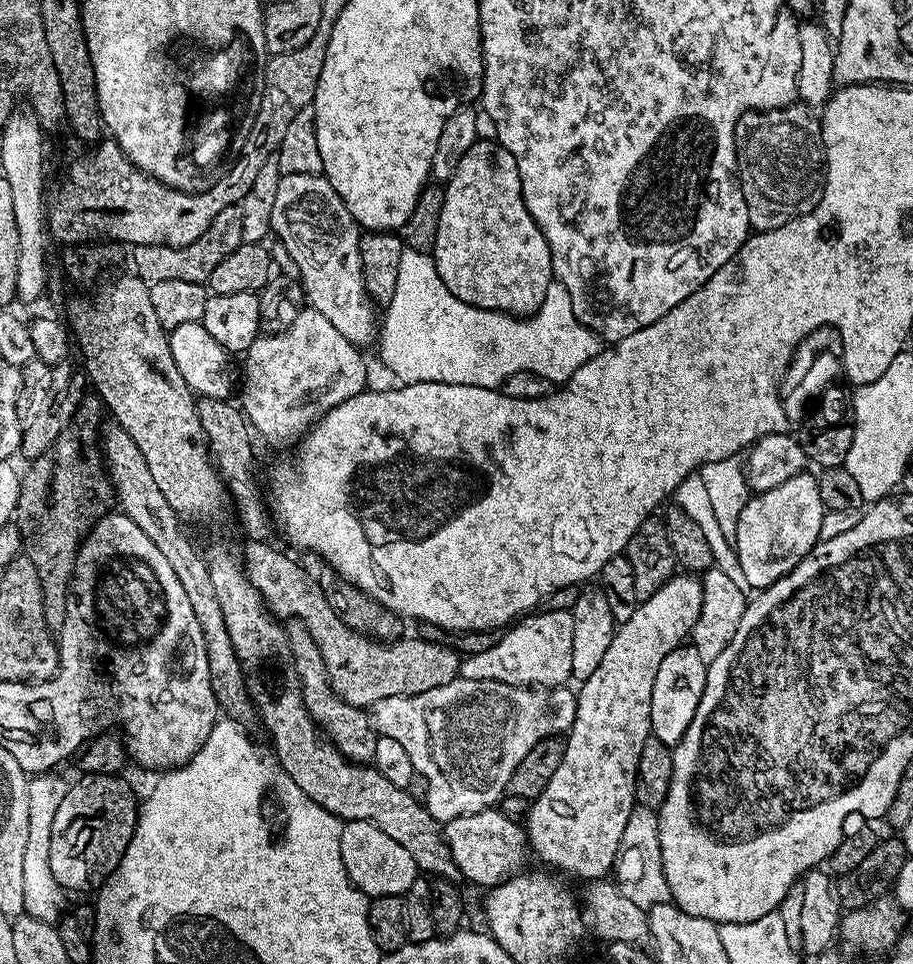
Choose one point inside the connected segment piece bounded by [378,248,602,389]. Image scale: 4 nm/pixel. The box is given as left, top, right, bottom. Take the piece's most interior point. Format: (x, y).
(427, 335)

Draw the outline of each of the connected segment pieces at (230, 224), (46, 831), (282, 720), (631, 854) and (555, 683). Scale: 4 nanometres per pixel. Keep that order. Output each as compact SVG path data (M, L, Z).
M231 204L226 206L226 210L222 210L222 214L218 214L218 218L214 218L212 225L206 230L206 234L202 234L202 238L198 238L198 242L190 242L190 246L182 246L181 248L171 248L170 246L142 246L135 245L131 249L132 264L135 275L149 285L158 282L194 282L195 284L204 284L210 274L214 274L214 266L218 266L218 262L222 262L222 258L226 258L226 254L234 254L234 250L238 250L238 246L244 243L242 238L242 206L239 204Z
M36 774L28 782L28 801L30 802L30 835L26 840L26 853L22 860L22 896L25 915L38 918L39 921L57 923L61 919L66 906L67 891L54 878L50 871L49 858L46 854L36 855L36 849L45 849L50 838L50 826L54 814L58 814L58 806L62 806L62 798L66 798L70 787L57 774Z
M291 679L290 686L283 692L272 692L262 704L262 724L268 728L270 738L274 744L277 765L286 772L291 782L301 791L300 794L308 800L312 800L316 805L322 806L341 821L366 820L376 824L390 838L401 843L410 856L414 858L417 869L425 875L451 880L453 882L461 879L457 864L452 859L449 846L443 840L443 831L439 823L433 819L425 805L414 802L406 789L394 786L387 781L374 766L363 766L345 759L339 748L331 741L321 738L319 729L309 717L304 703L301 700L300 681Z
M636 804L630 810L630 818L626 822L626 830L622 830L620 853L614 865L614 883L620 893L634 906L649 910L656 904L667 904L672 899L670 886L666 886L666 874L662 870L660 843L658 842L658 822L660 817L657 809Z
M543 611L525 615L519 622L513 623L503 633L505 636L501 635L496 644L490 646L490 650L482 650L473 656L464 656L460 661L460 676L465 680L497 680L503 684L542 688L559 688L567 685L572 675L571 651L574 645L572 614L571 611Z

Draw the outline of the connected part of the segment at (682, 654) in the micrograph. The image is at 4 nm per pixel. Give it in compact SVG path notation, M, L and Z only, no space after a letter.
M681 646L670 650L666 658L662 658L662 666L658 666L658 678L654 678L652 705L650 706L651 735L662 743L675 746L686 734L690 722L694 718L694 710L698 710L698 702L702 698L702 690L706 686L708 664L698 655L698 650L691 646Z

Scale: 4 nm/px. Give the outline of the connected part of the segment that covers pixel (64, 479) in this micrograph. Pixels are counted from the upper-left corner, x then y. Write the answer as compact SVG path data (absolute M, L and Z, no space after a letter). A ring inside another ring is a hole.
M85 395L66 430L62 430L62 434L58 434L52 444L52 451L44 452L37 460L31 461L29 468L32 469L29 470L28 477L26 474L20 482L20 497L17 500L14 522L20 527L23 555L28 556L30 562L34 562L34 570L38 570L38 578L42 581L46 622L53 630L59 630L66 622L68 583L72 581L76 549L88 535L92 525L101 516L107 516L114 504L112 481L106 475L106 468L102 463L102 448L98 443L98 433L102 428L100 412L102 413L101 401L95 395Z

